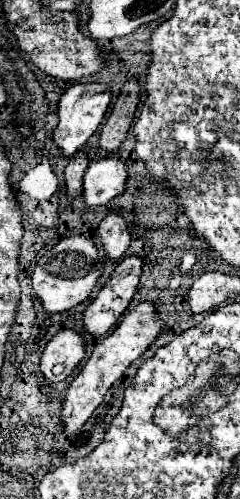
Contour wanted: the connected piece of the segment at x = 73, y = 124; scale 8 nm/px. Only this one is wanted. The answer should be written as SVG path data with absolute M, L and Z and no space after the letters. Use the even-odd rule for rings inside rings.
M74 84L60 96L58 110L56 110L58 126L54 128L52 140L66 158L74 156L80 150L80 146L94 134L94 130L100 126L106 114L108 104L110 104L110 92L102 84Z

